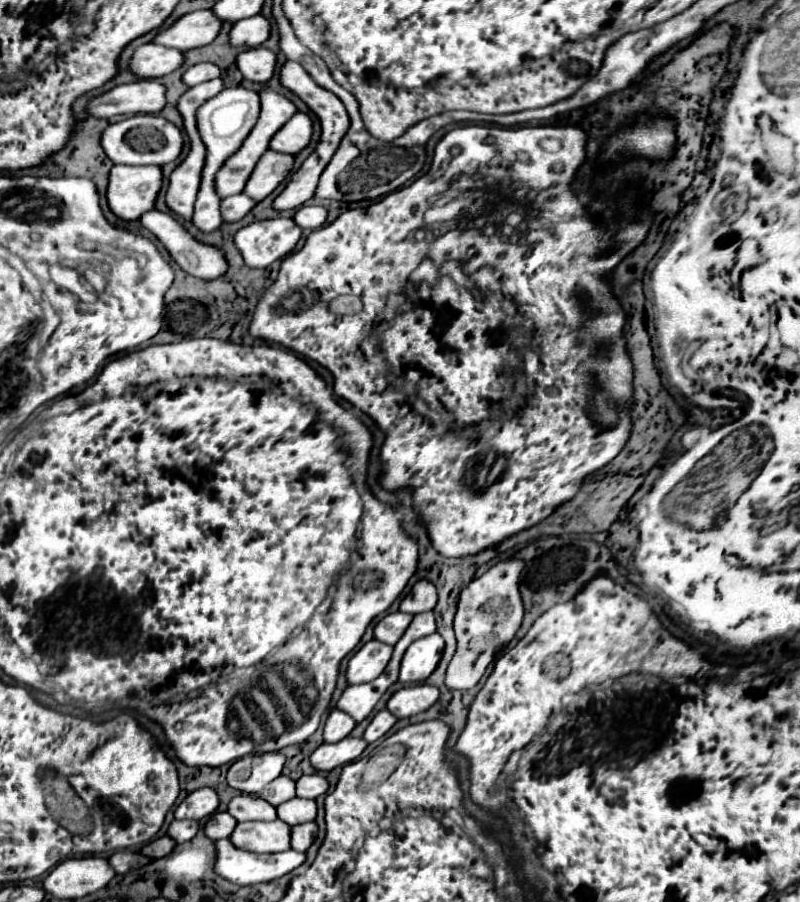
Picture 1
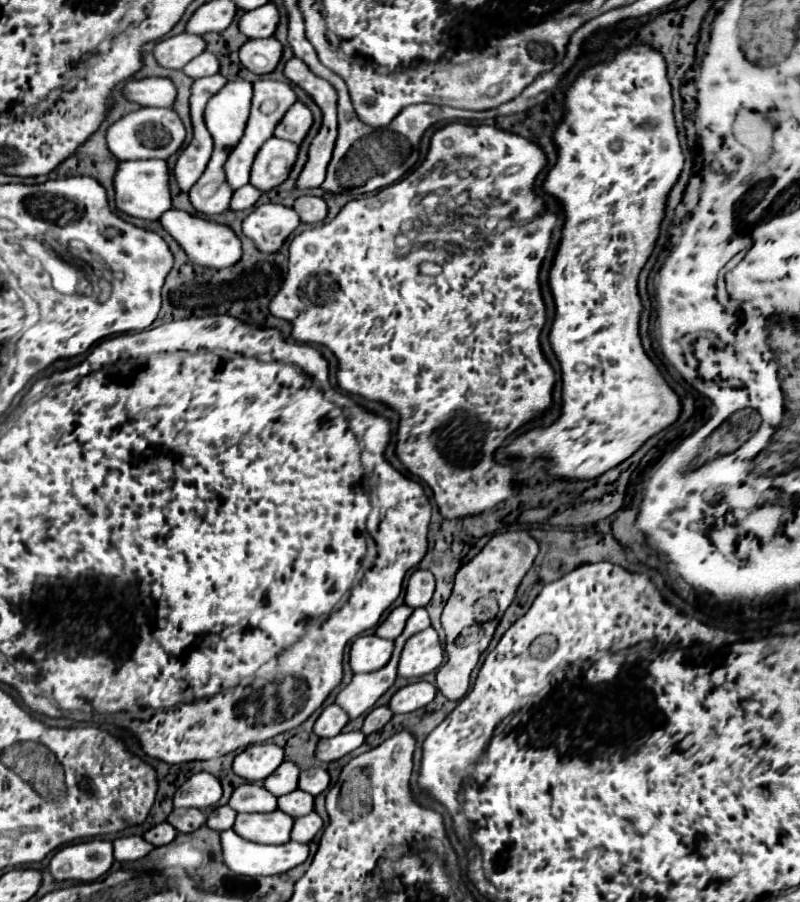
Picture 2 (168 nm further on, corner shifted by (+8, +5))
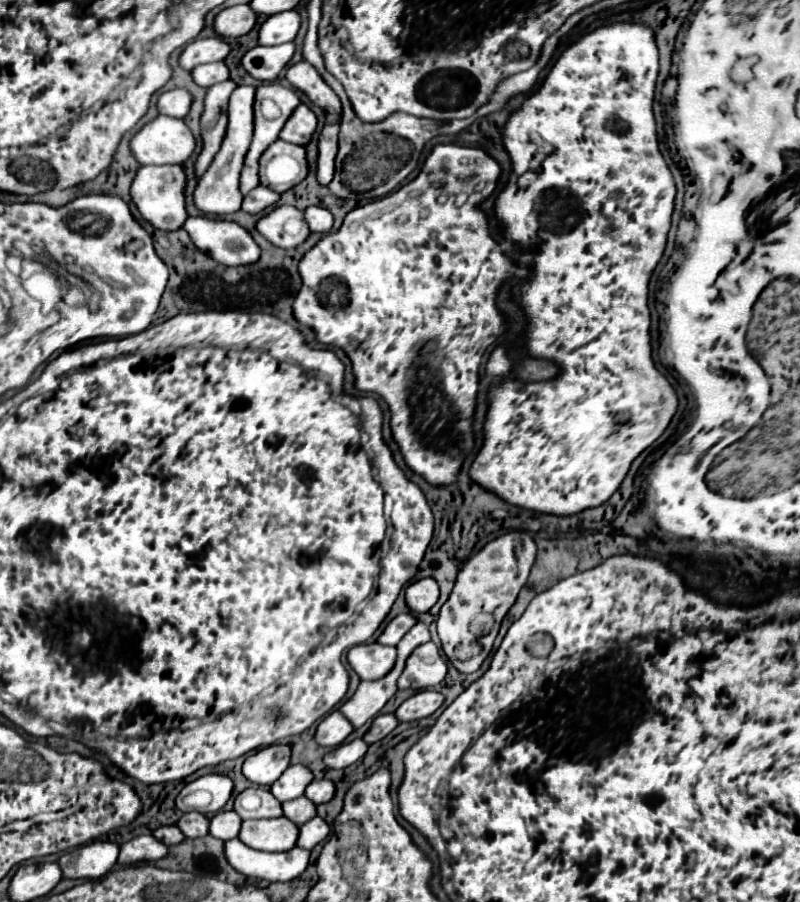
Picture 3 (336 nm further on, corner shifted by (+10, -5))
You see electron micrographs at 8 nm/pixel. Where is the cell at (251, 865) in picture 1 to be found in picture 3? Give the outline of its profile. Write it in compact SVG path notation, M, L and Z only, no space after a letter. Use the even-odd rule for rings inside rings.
M238 838L226 842L226 858L232 868L248 878L268 882L290 882L298 878L310 860L310 852L294 846L286 852L260 852L244 846Z

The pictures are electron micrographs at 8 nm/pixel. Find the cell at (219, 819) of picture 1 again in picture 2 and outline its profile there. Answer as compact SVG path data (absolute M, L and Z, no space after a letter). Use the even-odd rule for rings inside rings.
M218 806L218 808L214 808L214 810L208 814L206 826L212 828L212 830L222 832L222 830L232 828L234 820L236 820L236 812L234 812L230 806Z

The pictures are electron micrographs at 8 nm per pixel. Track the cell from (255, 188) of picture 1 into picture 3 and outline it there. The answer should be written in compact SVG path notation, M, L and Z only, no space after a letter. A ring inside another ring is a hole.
M276 140L260 158L260 184L280 194L300 184L308 174L306 148Z

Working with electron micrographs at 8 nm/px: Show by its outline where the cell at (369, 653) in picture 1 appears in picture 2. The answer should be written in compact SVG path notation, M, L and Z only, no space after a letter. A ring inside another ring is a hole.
M362 634L350 648L350 668L354 674L380 670L392 656L394 642L378 638L376 634Z

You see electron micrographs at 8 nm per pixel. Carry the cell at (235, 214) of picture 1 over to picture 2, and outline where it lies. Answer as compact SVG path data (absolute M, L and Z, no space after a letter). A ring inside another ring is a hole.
M246 184L244 188L238 188L238 190L234 190L234 194L232 194L232 200L230 200L230 210L248 210L248 208L252 208L254 204L256 204L256 200L260 198L260 190L256 190L256 188L252 188L250 184Z

